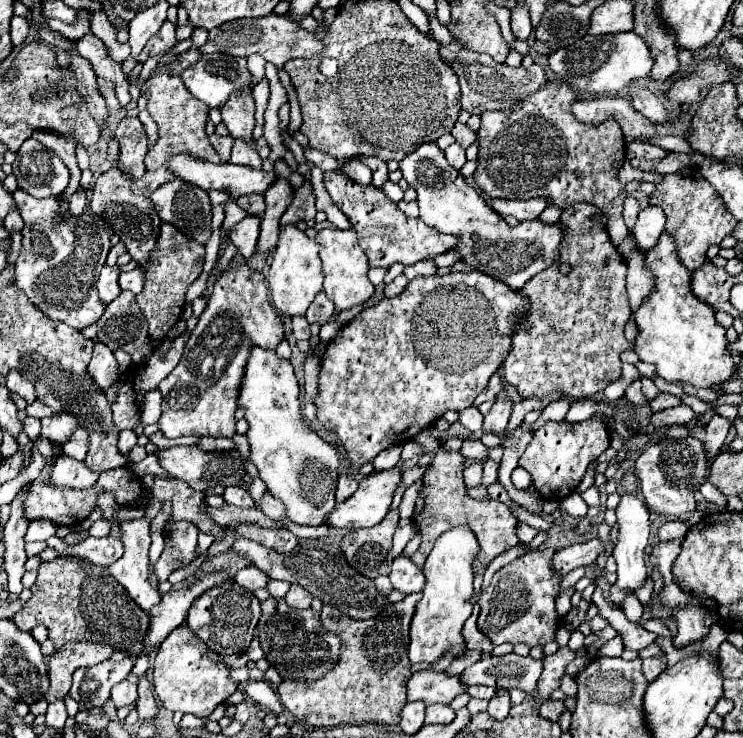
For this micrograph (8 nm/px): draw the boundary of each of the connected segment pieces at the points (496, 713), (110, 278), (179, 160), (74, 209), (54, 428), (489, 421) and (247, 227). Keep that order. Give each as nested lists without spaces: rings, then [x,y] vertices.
[[[496,691],[488,703],[490,717],[502,721],[502,719],[506,719],[508,711],[510,711],[510,693],[508,691]]]
[[[104,265],[102,271],[100,271],[100,277],[98,277],[98,293],[100,293],[100,299],[108,305],[118,293],[120,293],[120,287],[118,287],[118,275],[120,275],[120,267],[114,265],[114,267],[108,267]]]
[[[174,155],[172,161],[170,161],[170,169],[176,173],[176,177],[192,183],[192,185],[198,185],[206,191],[210,189],[216,189],[216,191],[226,191],[234,197],[240,197],[240,195],[250,195],[250,193],[264,193],[274,181],[276,181],[276,173],[270,171],[262,171],[262,169],[252,169],[252,167],[242,167],[242,165],[232,165],[232,163],[220,163],[220,165],[214,165],[214,163],[208,163],[208,161],[200,161],[200,159],[194,159],[194,157],[188,157],[188,155]]]
[[[76,191],[70,198],[70,212],[72,215],[81,215],[86,207],[88,200],[84,192]]]
[[[60,413],[60,415],[54,415],[54,417],[46,417],[42,419],[42,437],[58,443],[58,445],[64,445],[72,431],[78,429],[80,425],[76,423],[76,417],[70,415],[70,413]]]
[[[496,399],[490,413],[484,417],[484,431],[486,433],[502,433],[506,429],[506,423],[512,415],[512,399]]]
[[[244,217],[234,229],[230,231],[230,241],[236,245],[238,253],[244,257],[250,257],[256,249],[256,241],[260,235],[260,217]]]

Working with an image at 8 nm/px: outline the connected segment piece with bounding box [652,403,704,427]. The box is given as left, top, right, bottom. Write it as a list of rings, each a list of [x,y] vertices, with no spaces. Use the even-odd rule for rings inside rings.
[[[678,405],[674,409],[664,409],[664,411],[658,411],[652,415],[652,423],[654,427],[664,427],[664,425],[682,425],[682,423],[696,423],[696,425],[702,425],[704,423],[700,421],[698,413],[694,413],[688,405]]]

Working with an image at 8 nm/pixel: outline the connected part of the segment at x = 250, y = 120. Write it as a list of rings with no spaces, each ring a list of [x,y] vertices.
[[[240,93],[236,97],[228,99],[228,105],[220,109],[222,121],[226,123],[230,135],[234,139],[246,139],[252,141],[252,129],[254,129],[254,99],[252,93]]]

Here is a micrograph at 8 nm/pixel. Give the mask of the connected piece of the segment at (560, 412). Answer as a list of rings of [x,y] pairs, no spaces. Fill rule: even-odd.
[[[561,399],[559,401],[553,402],[545,407],[538,418],[538,420],[532,425],[526,425],[523,423],[521,426],[527,431],[535,431],[539,429],[546,423],[546,421],[564,421],[566,414],[570,409],[570,404],[567,399]]]

